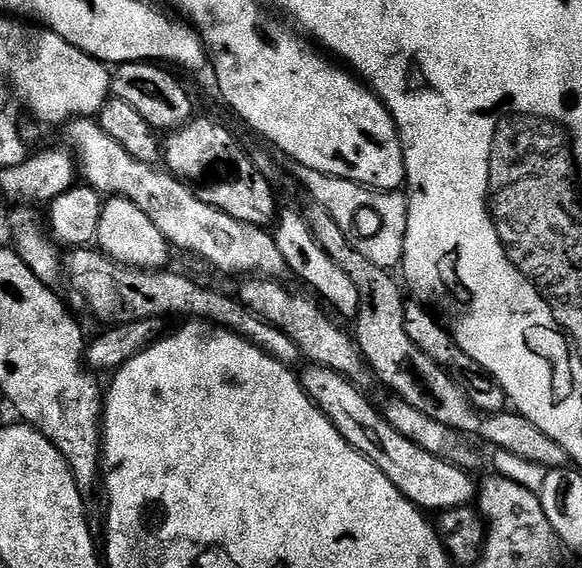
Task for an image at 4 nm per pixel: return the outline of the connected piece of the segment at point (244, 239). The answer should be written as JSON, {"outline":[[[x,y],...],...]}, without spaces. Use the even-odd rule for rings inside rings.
{"outline":[[[93,118],[72,120],[66,127],[66,139],[70,142],[69,150],[80,164],[81,174],[83,171],[86,177],[85,182],[99,194],[132,201],[173,248],[200,253],[202,258],[224,273],[259,273],[265,278],[280,279],[289,272],[284,255],[269,230],[236,221],[222,210],[205,205],[181,179],[157,166],[134,159]]]}

